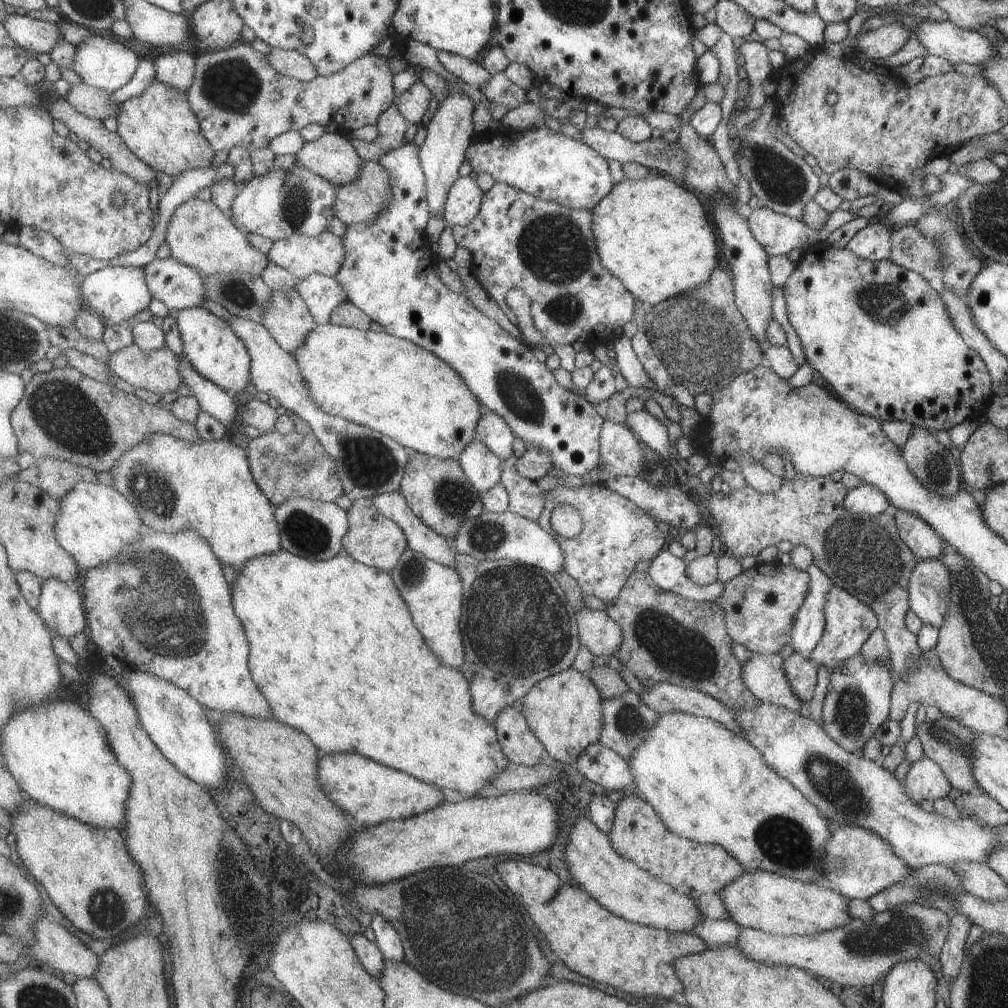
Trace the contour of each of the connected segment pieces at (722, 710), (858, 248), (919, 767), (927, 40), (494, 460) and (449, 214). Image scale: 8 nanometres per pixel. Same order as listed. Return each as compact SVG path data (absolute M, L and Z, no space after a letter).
M659 682L659 684L653 684L651 688L643 688L643 690L645 692L637 694L637 696L655 714L685 712L696 717L707 717L743 737L743 732L735 724L730 709L712 696L667 682Z
M871 219L847 242L846 249L865 260L880 261L889 258L891 231L876 219Z
M925 756L910 764L905 778L900 782L905 796L919 805L923 800L939 800L947 797L951 789L945 774L934 760Z
M919 18L915 27L908 29L909 36L915 36L919 44L933 55L952 64L983 64L995 56L988 37L977 32L957 28L952 22L929 22L926 18Z
M479 437L465 448L459 460L469 480L481 494L502 482L502 458L499 458Z
M473 176L459 177L445 206L447 225L468 227L481 212L485 194Z

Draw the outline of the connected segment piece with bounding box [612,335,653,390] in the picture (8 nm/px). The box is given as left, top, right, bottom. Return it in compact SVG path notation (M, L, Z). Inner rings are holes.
M623 335L617 336L612 343L616 366L627 381L628 386L647 388L647 390L653 388L651 378L645 374L642 364L639 362L635 352L633 352L630 340Z

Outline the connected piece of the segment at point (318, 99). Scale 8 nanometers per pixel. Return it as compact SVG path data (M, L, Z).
M245 40L242 43L233 48L200 52L197 55L195 80L189 90L189 100L191 108L198 116L203 136L213 144L216 153L233 150L235 147L247 148L249 152L269 148L276 136L301 130L309 124L321 124L325 127L335 122L342 132L349 134L369 125L377 125L379 116L395 102L397 92L393 88L394 74L389 68L389 58L383 55L365 55L333 76L318 75L311 82L303 82L277 72L269 64L266 54L258 52Z

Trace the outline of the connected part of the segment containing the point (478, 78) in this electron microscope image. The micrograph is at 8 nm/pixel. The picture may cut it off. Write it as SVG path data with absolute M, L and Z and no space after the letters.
M438 51L437 57L442 66L451 74L471 85L473 88L481 89L492 74L487 72L481 63L477 63L465 56L459 56L451 52Z

